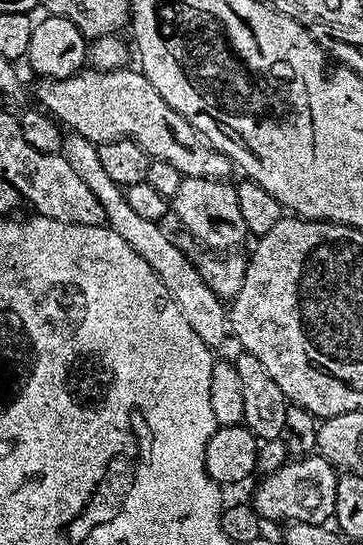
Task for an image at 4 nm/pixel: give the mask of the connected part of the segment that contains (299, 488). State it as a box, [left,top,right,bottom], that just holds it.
[252,453,339,524]

